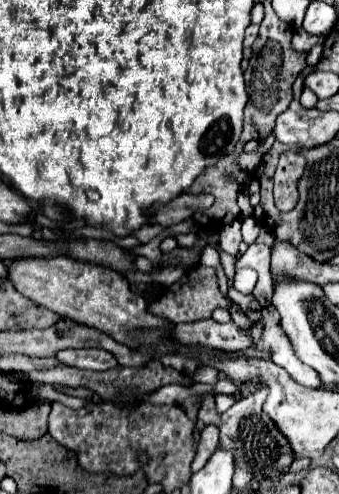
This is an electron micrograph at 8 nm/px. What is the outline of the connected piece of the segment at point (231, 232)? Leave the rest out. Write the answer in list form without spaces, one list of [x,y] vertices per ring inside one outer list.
[[[235,220],[230,226],[221,229],[219,246],[223,251],[235,256],[239,252],[239,245],[242,241],[240,222]]]

